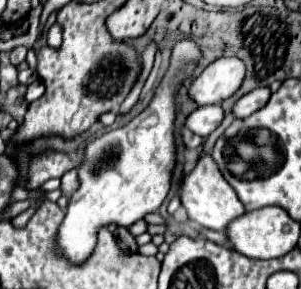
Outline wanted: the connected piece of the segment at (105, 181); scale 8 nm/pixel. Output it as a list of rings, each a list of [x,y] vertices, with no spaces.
[[[179,39],[171,49],[169,67],[155,89],[153,101],[135,119],[131,119],[131,123],[121,129],[113,129],[87,145],[85,161],[79,167],[81,187],[69,199],[65,219],[57,233],[57,247],[71,263],[79,265],[91,255],[99,227],[109,223],[129,227],[161,207],[169,193],[177,163],[175,95],[179,87],[195,75],[201,59],[203,51],[193,39]]]

